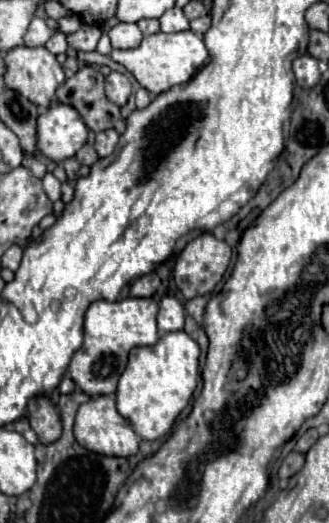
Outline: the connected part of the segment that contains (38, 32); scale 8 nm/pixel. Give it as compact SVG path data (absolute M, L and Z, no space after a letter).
M35 17L35 19L29 23L29 29L27 29L27 33L25 33L25 45L27 45L27 47L45 45L47 39L49 39L53 33L55 33L55 31L49 29L43 19Z

